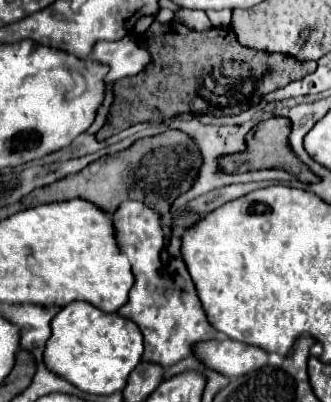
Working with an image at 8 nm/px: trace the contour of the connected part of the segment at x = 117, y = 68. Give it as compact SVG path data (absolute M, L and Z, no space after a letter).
M124 37L118 41L100 41L94 45L90 59L108 65L108 73L104 77L106 85L112 85L118 79L136 75L146 69L150 61L150 53L136 45L132 37Z

